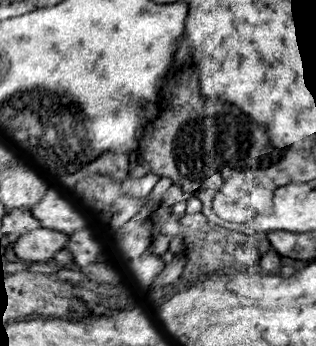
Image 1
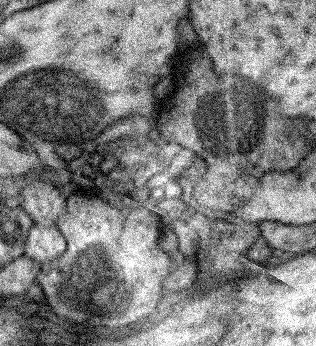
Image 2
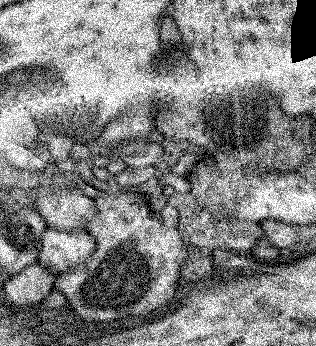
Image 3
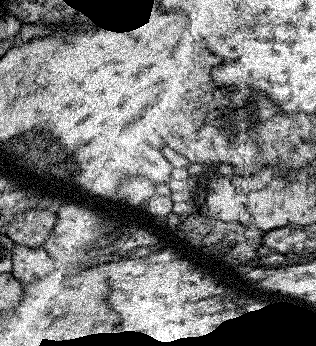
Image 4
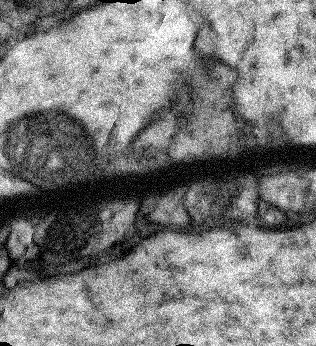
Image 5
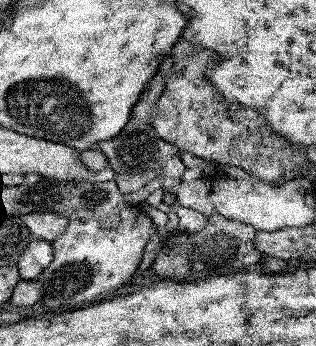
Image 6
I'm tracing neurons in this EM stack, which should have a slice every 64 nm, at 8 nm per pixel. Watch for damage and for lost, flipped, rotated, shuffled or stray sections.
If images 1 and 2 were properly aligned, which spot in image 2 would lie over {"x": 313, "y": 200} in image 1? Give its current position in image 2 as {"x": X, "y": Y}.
{"x": 302, "y": 191}

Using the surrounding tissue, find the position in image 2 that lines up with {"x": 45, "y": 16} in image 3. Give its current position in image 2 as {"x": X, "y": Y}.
{"x": 59, "y": 21}

